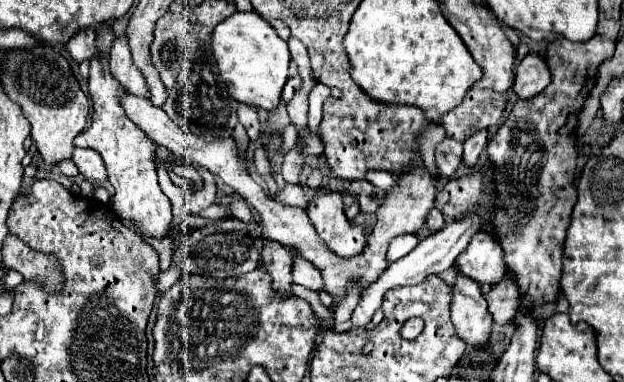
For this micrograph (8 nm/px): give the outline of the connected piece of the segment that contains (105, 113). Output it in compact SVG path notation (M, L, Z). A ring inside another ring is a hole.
M101 23L97 27L97 47L99 57L91 59L91 71L89 71L89 93L93 101L93 123L87 131L79 133L75 137L75 147L89 147L95 149L107 167L109 183L115 187L115 197L109 201L111 211L117 217L133 219L141 233L147 237L165 237L171 225L171 201L165 197L165 193L159 187L157 179L157 167L155 167L155 149L157 145L123 115L123 107L119 107L119 95L127 95L127 89L113 79L109 69L109 53L111 45L115 41L113 27L109 23Z

